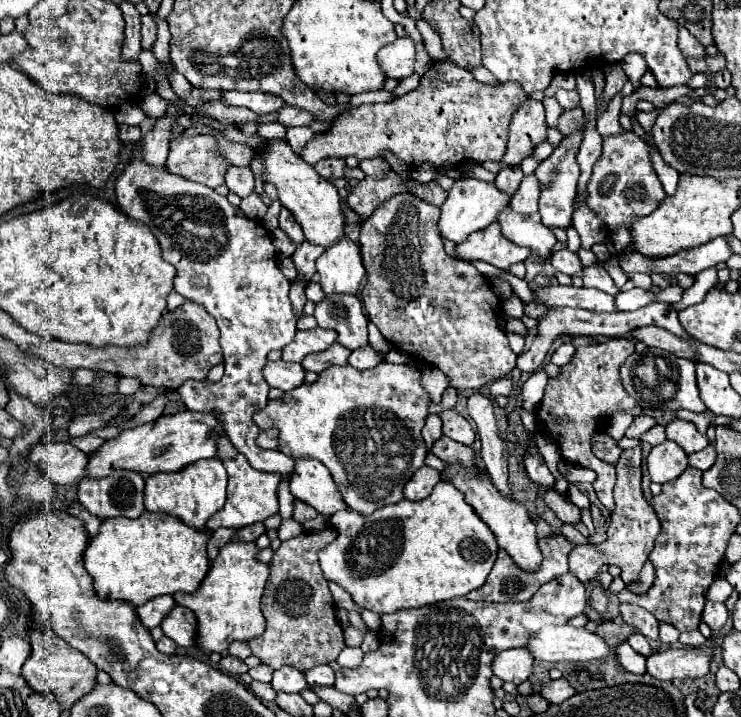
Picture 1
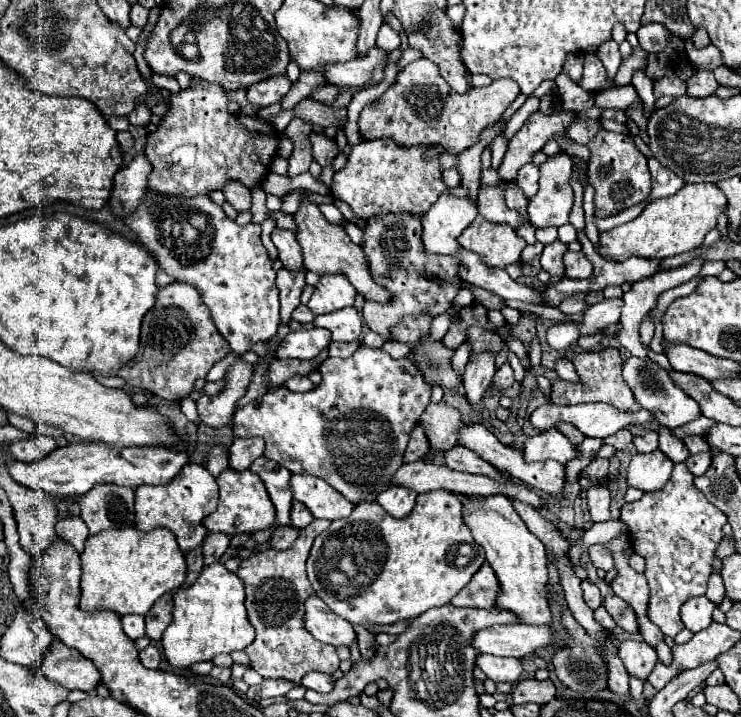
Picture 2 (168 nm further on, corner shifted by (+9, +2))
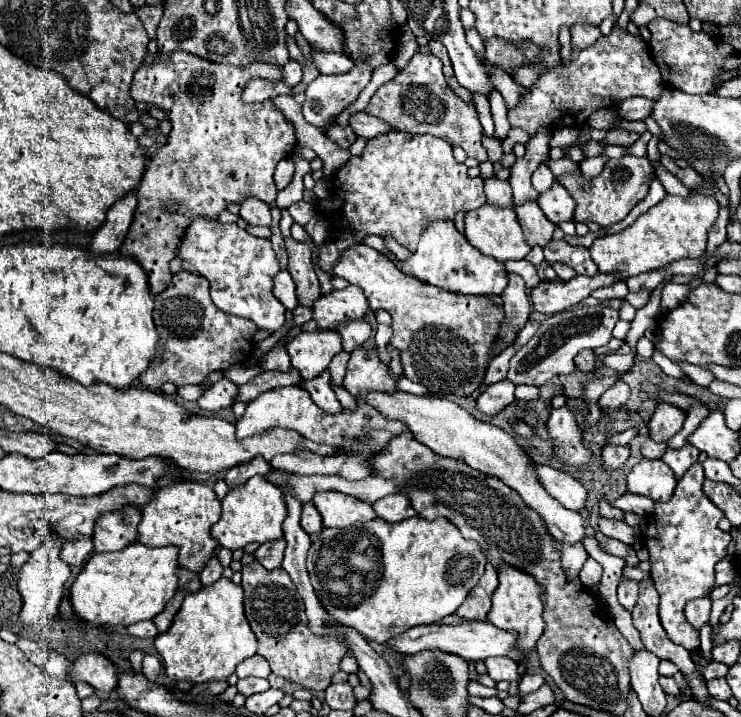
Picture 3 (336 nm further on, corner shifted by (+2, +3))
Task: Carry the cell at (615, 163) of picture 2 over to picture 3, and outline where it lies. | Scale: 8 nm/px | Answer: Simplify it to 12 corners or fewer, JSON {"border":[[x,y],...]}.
{"border":[[624,154],[594,180],[558,178],[576,220],[610,226],[648,194],[654,168]]}

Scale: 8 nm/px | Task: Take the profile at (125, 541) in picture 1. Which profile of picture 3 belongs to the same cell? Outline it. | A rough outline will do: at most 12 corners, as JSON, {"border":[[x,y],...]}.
{"border":[[178,548],[94,552],[70,586],[96,626],[152,620],[178,588]]}

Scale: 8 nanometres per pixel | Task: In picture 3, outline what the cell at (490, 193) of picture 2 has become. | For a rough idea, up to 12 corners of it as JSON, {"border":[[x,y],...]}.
{"border":[[484,180],[488,204],[510,208],[514,204],[508,182]]}

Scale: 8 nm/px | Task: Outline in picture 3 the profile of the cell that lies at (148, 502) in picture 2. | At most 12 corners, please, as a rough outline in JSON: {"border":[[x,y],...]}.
{"border":[[204,482],[156,488],[138,540],[178,546],[200,572],[218,548],[220,500]]}

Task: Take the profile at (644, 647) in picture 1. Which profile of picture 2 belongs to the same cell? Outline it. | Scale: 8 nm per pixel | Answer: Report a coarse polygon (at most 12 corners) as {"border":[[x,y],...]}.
{"border":[[623,641],[619,657],[631,677],[647,681],[657,653],[643,641]]}

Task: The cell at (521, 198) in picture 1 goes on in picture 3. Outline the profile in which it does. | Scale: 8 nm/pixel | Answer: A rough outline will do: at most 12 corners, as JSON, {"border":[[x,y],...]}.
{"border":[[540,164],[532,174],[536,192],[552,186],[554,174],[548,164]]}

